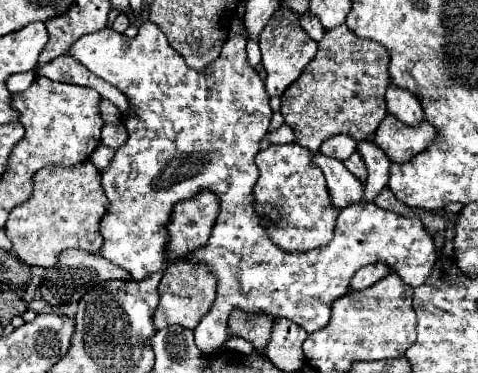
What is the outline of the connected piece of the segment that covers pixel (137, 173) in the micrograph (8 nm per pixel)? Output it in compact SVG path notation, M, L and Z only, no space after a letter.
M145 21L139 27L135 39L127 39L125 35L107 27L83 35L67 51L67 55L83 63L97 77L115 85L131 101L131 111L123 119L129 139L115 151L111 165L101 173L101 187L109 201L107 213L99 225L99 233L103 235L101 255L105 259L125 269L133 281L145 279L165 263L165 247L169 241L167 223L173 205L185 197L197 195L201 189L211 189L219 197L221 213L209 243L189 255L191 261L207 265L207 269L217 277L217 299L193 331L197 347L206 355L215 352L227 341L227 317L233 309L251 313L265 311L273 317L285 317L303 327L307 333L313 333L329 323L333 301L349 293L349 281L363 265L381 261L407 285L419 287L429 277L437 259L433 237L423 231L423 223L419 223L415 215L395 215L393 211L383 211L375 203L355 203L345 207L337 217L335 237L331 243L321 249L311 249L311 253L289 253L269 239L269 223L265 215L257 213L255 209L253 187L259 179L255 155L261 149L261 139L267 135L273 111L269 107L269 95L263 79L253 67L247 65L245 43L247 41L241 35L231 35L221 49L219 59L211 63L205 73L187 67L183 57L167 43L163 31L151 21Z

